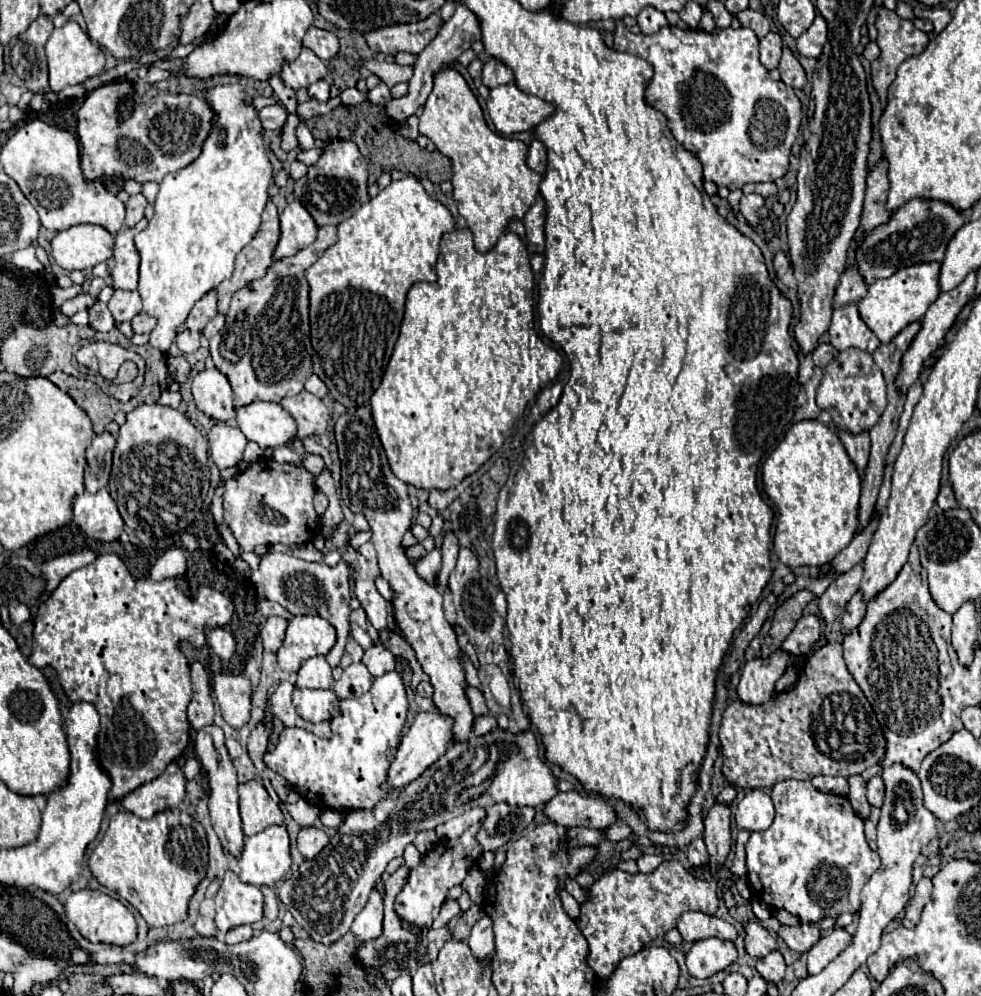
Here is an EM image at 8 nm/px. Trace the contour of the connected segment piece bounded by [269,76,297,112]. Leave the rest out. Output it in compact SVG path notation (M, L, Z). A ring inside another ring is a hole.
M273 76L271 80L269 80L269 84L271 84L271 88L273 88L273 92L277 94L277 98L285 104L285 108L287 108L287 112L295 112L295 108L297 108L297 100L295 100L295 92L291 90L291 88L287 88L283 82L281 82L281 78L279 76Z

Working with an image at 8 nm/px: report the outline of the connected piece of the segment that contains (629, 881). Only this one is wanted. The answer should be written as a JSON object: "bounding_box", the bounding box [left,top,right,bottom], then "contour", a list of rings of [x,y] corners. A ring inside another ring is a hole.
{"bounding_box":[575,860,731,980],"contour":[[[665,860],[651,874],[613,870],[611,874],[597,878],[589,888],[585,888],[587,900],[579,904],[581,914],[575,920],[589,944],[587,964],[605,980],[617,968],[621,958],[637,954],[645,944],[665,936],[665,932],[675,928],[677,918],[683,912],[699,910],[713,916],[719,906],[717,882],[731,878],[729,869],[724,869],[711,880],[699,880],[677,860]]]}

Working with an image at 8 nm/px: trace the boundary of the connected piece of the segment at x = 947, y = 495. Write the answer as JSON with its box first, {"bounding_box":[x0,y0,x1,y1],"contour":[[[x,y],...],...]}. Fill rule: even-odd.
{"bounding_box":[937,484,957,510],"contour":[[[947,484],[947,486],[941,486],[939,496],[937,496],[937,506],[939,506],[941,510],[949,510],[949,508],[955,508],[955,506],[957,506],[953,488],[951,488],[949,484]]]}

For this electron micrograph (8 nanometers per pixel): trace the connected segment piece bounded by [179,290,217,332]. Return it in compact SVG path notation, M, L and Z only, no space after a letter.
M211 290L211 292L207 292L195 306L193 306L193 310L191 310L191 314L189 314L189 318L185 320L185 324L179 328L179 330L197 330L197 332L201 332L203 328L205 328L205 324L209 322L209 320L213 320L217 316L217 292L215 290Z

